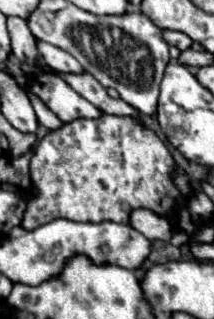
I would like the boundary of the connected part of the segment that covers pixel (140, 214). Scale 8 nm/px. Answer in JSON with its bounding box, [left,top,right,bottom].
[129,208,173,240]

